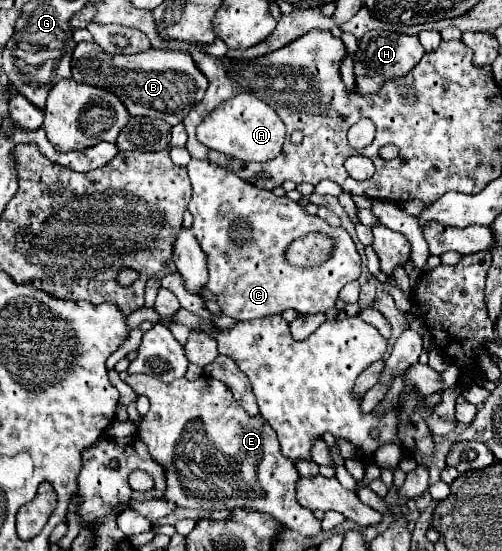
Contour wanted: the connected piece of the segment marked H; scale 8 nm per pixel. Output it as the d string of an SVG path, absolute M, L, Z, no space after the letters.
M370 30L364 34L364 38L358 44L354 72L356 72L356 86L364 94L372 94L374 90L380 90L380 86L388 80L394 80L398 76L404 76L420 58L424 56L424 48L418 40L418 36L408 34L396 34L386 30Z

